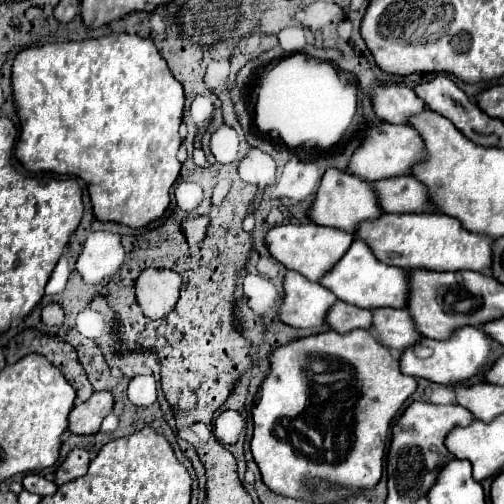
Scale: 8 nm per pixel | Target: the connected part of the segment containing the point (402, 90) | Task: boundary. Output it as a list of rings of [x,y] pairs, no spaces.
[[[404,84],[372,86],[368,94],[376,116],[390,124],[408,124],[410,116],[426,110],[424,102],[414,94],[414,90]]]

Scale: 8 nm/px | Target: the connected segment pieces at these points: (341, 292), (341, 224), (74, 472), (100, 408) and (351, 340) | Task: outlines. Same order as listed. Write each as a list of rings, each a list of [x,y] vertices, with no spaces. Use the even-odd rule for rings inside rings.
[[[354,240],[346,256],[342,256],[342,260],[338,260],[338,264],[334,264],[334,268],[326,272],[326,276],[322,276],[320,284],[328,288],[336,298],[350,302],[358,308],[368,308],[368,310],[382,308],[382,306],[406,308],[408,274],[402,268],[394,268],[378,262],[374,254],[370,254],[370,248],[360,240]]]
[[[330,168],[324,172],[322,182],[318,186],[318,192],[316,192],[316,198],[310,204],[306,214],[314,224],[320,224],[320,226],[326,224],[326,226],[342,228],[344,232],[354,232],[356,224],[360,224],[362,220],[378,218],[382,214],[382,210],[378,206],[378,200],[376,200],[376,194],[374,194],[370,182],[366,182],[358,176],[350,176],[348,172]]]
[[[74,448],[68,454],[68,458],[58,466],[54,484],[62,486],[62,484],[66,484],[70,480],[76,480],[76,478],[84,476],[88,472],[88,464],[90,464],[90,454],[84,448]]]
[[[94,392],[86,402],[76,404],[68,416],[68,432],[90,436],[100,432],[102,420],[112,412],[114,400],[110,392]]]
[[[328,330],[322,334],[298,338],[278,346],[270,354],[270,372],[262,380],[252,402],[252,456],[262,472],[264,484],[290,498],[310,498],[312,482],[328,480],[348,490],[364,490],[378,484],[382,476],[382,458],[390,434],[390,420],[406,398],[416,390],[416,380],[400,372],[400,362],[388,348],[376,342],[368,330],[340,334]]]

